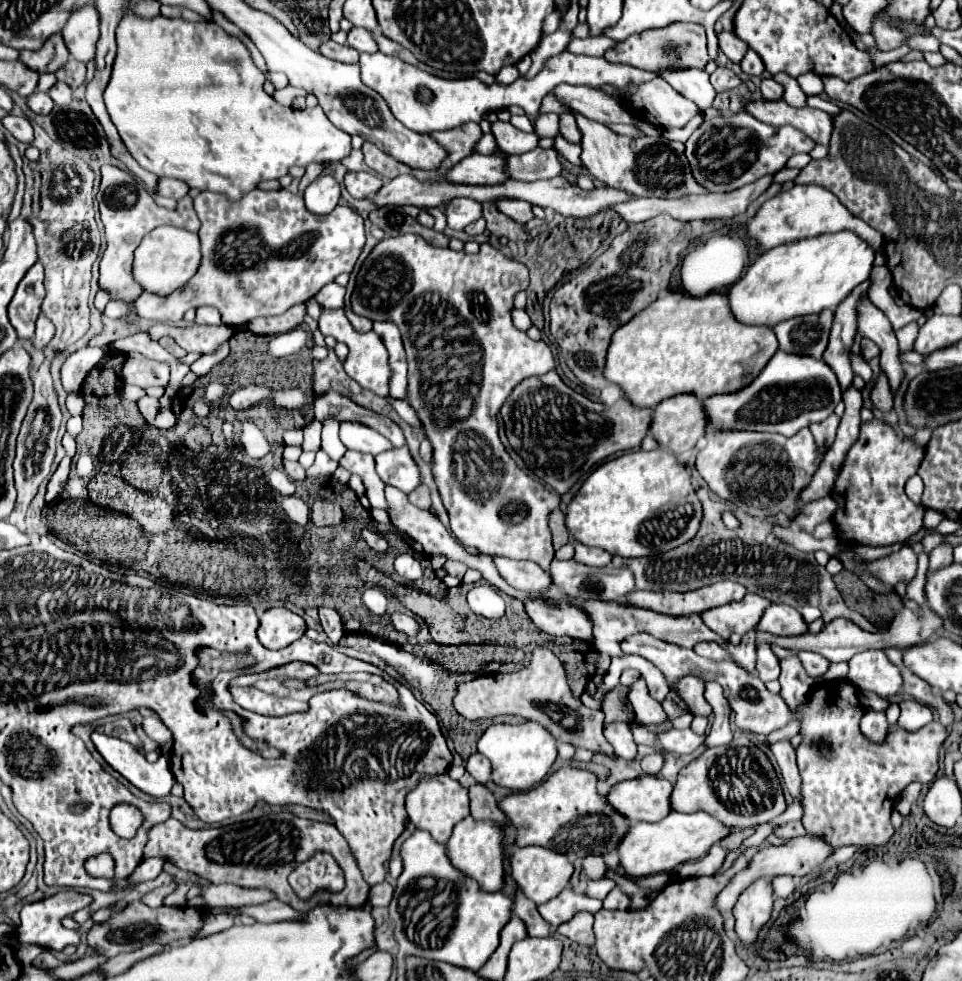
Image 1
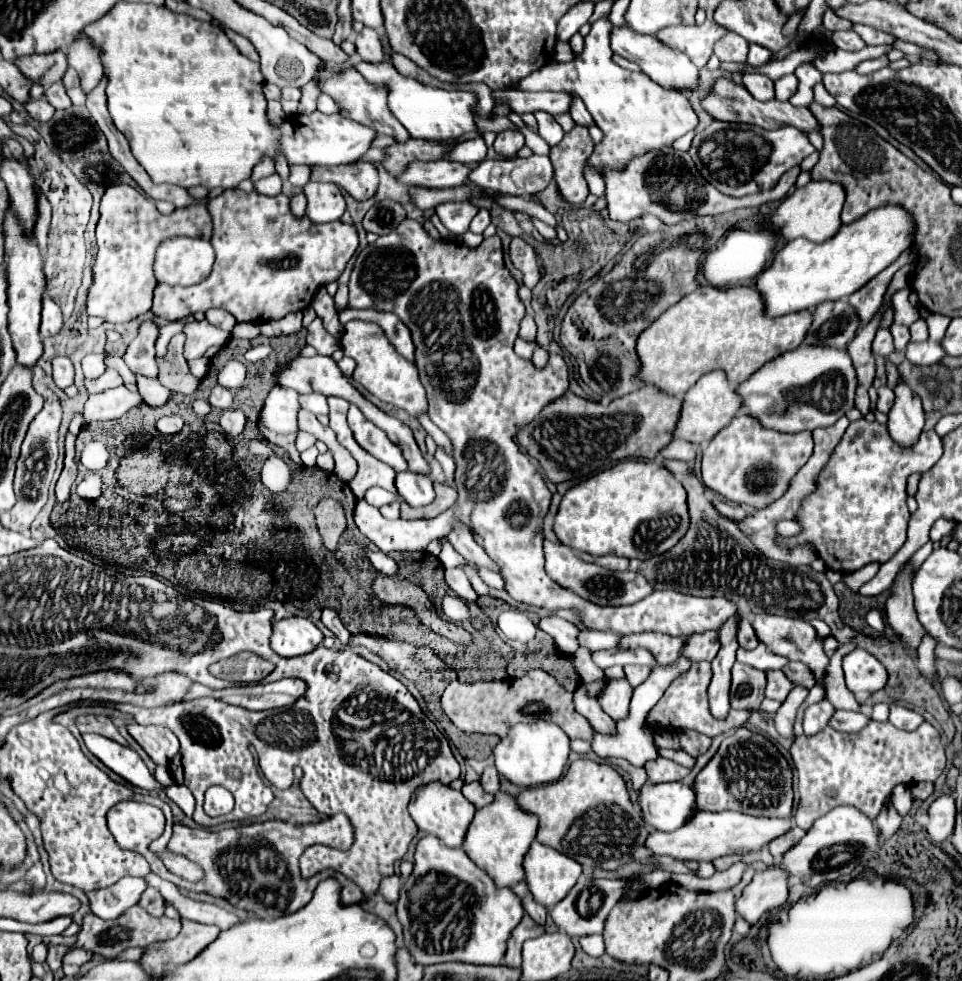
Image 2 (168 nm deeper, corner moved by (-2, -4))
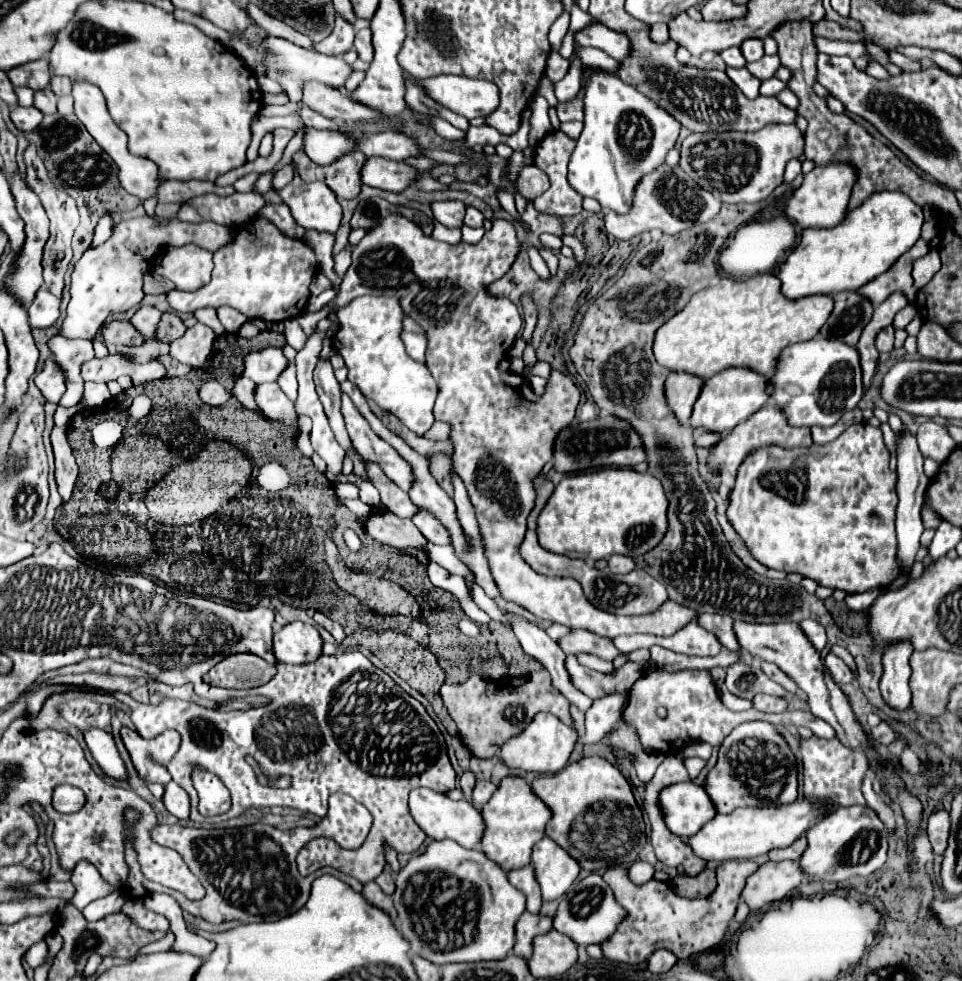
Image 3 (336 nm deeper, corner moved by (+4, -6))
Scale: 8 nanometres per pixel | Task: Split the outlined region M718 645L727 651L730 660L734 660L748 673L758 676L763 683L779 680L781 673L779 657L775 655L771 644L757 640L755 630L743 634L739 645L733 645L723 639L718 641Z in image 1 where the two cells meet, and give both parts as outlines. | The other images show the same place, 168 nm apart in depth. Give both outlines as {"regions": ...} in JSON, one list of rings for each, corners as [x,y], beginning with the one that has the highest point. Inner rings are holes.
{"regions":[[[[755,630],[747,631],[742,635],[740,644],[733,645],[728,640],[718,641],[718,645],[727,651],[730,660],[734,660],[739,667],[747,670],[750,674],[755,674],[755,666],[757,662],[756,644],[758,640]]],[[[758,641],[756,644],[757,662],[755,666],[755,675],[758,676],[763,683],[767,683],[774,679],[779,680],[781,668],[779,665],[779,657],[775,655],[771,644]]]]}

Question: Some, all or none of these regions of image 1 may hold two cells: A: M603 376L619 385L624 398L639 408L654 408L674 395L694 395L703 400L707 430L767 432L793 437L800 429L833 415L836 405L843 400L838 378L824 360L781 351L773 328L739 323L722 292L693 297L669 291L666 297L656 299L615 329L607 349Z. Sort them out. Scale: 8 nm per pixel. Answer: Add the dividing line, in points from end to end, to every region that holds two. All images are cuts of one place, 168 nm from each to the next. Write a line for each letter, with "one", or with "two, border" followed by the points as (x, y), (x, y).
A: two, border (779, 348), (767, 361), (759, 374), (744, 388), (735, 392), (716, 393), (703, 400)

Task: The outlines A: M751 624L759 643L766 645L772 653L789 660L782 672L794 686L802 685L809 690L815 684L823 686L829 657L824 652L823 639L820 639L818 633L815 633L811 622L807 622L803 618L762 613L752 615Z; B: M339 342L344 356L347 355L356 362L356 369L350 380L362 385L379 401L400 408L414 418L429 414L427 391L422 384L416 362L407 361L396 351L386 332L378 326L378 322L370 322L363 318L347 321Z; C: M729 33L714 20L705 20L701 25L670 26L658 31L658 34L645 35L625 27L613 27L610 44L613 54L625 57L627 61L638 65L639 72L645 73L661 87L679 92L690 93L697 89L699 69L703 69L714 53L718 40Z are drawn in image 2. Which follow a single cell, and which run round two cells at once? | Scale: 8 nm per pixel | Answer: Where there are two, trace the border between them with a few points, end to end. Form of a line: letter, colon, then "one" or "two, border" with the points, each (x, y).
A: two, border (789, 662), (798, 661), (803, 663), (812, 673), (815, 683)
B: one
C: two, border (655, 37), (665, 44), (681, 50), (699, 68)

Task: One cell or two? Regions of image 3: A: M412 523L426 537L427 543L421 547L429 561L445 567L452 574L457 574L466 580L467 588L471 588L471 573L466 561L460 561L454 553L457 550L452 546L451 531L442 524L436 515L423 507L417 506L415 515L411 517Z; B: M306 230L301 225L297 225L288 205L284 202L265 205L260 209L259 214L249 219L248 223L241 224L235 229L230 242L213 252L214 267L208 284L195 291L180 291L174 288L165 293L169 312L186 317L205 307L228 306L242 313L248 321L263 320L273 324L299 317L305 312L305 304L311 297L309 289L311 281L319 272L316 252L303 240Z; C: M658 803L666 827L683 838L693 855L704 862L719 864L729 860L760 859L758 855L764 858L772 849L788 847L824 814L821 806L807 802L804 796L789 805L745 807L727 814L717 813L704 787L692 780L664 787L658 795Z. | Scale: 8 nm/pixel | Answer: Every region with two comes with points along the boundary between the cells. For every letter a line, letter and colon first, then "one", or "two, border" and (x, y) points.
A: two, border (427, 541), (430, 540), (436, 544), (448, 544), (451, 546)
B: two, border (259, 214), (261, 213), (270, 219), (288, 236), (302, 240)
C: two, border (717, 813), (697, 831), (683, 838)

